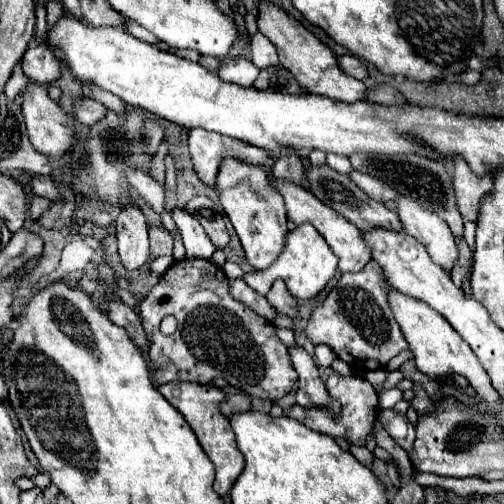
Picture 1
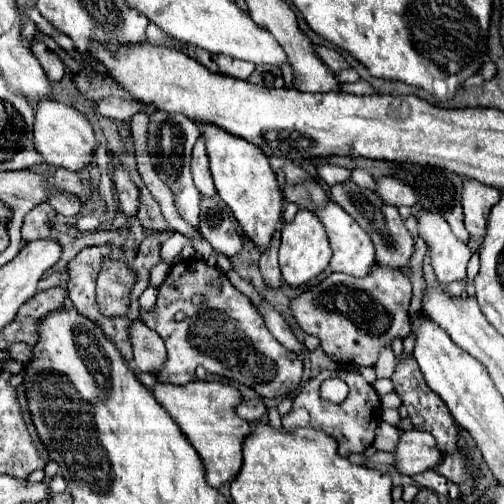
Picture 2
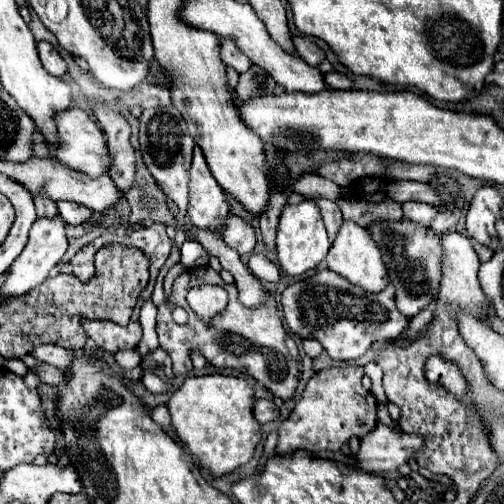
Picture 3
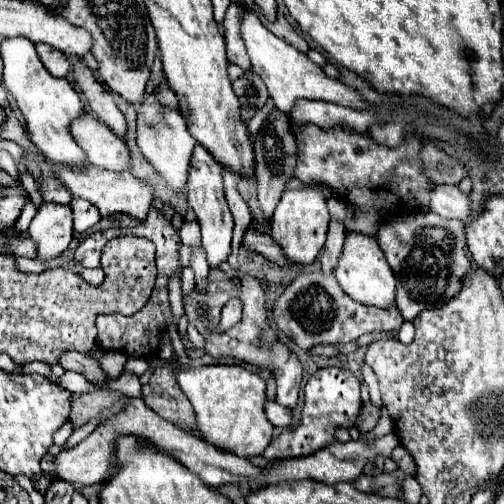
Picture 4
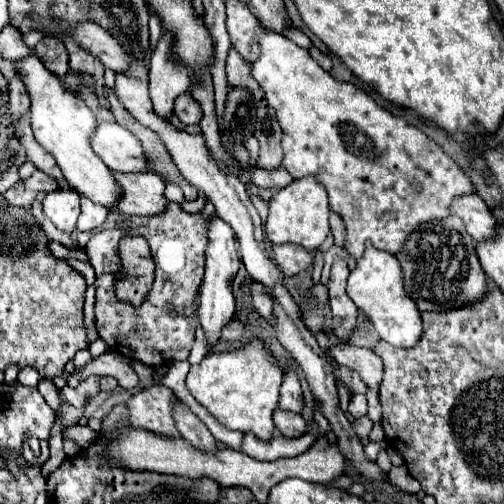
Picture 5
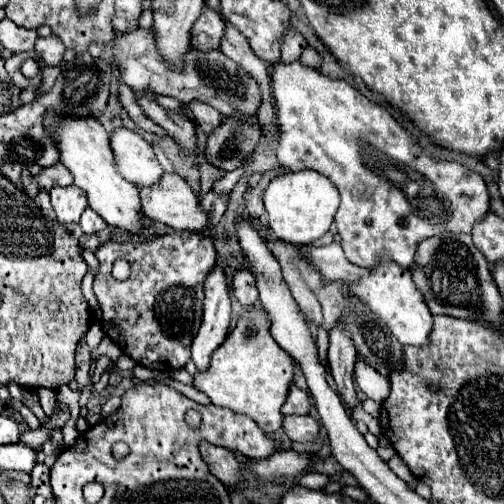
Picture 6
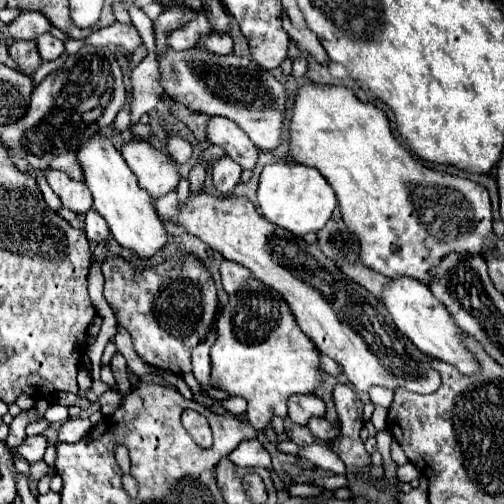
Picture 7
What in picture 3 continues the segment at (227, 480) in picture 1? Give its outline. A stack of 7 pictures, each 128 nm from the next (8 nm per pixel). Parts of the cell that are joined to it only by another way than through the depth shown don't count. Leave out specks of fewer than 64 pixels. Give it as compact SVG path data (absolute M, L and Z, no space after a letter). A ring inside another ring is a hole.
M136 350L119 351L114 355L115 361L122 370L130 370L141 363L141 356ZM224 374L188 376L168 402L176 434L188 444L188 450L200 460L202 470L212 478L234 472L254 456L256 446L262 440L262 426L256 422L252 408L252 384L244 378Z

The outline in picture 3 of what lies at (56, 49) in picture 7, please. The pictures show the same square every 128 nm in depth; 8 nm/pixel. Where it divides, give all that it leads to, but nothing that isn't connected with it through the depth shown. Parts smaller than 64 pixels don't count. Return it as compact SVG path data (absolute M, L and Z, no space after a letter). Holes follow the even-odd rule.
M38 42L38 54L40 54L42 66L52 76L64 76L66 74L66 60L56 52L56 48L50 42Z

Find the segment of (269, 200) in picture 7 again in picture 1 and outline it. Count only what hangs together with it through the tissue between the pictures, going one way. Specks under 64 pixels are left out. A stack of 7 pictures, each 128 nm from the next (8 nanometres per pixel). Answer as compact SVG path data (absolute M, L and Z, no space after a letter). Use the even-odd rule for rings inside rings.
M300 224L300 226L296 226L294 230L288 232L286 244L280 252L280 256L272 262L270 268L266 268L266 272L244 273L239 265L228 260L223 265L222 270L229 279L244 278L250 288L254 288L256 292L260 292L264 296L268 294L272 282L276 278L282 278L294 298L310 300L330 282L330 278L336 272L336 264L338 264L338 260L336 260L334 252L328 248L326 240L320 236L320 232L312 224Z

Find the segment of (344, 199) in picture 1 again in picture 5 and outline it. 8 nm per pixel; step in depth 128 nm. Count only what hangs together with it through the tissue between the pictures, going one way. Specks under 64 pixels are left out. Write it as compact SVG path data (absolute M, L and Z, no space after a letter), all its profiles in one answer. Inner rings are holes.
M458 216L422 224L416 234L404 244L404 252L396 256L404 272L404 288L416 300L418 310L448 312L468 304L476 304L488 292L488 280L480 268L476 242L468 236L464 222Z

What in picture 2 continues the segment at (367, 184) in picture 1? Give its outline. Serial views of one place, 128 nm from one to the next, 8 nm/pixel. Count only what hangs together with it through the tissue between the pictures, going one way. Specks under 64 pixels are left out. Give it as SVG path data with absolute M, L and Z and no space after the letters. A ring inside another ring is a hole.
M380 178L378 182L378 194L392 206L414 206L418 202L418 196L412 186L396 180L396 178Z

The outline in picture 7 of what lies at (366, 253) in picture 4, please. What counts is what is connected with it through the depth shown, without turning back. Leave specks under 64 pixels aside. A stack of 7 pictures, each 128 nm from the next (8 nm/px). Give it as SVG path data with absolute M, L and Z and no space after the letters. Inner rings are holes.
M394 278L394 280L390 280L390 284L384 286L382 302L388 308L388 312L392 314L400 332L404 332L428 356L442 360L446 364L452 364L464 376L472 376L478 372L480 364L474 358L474 354L466 348L464 332L460 330L460 326L456 324L456 320L452 318L448 308L444 308L444 304L432 296L428 286L424 286L412 278Z

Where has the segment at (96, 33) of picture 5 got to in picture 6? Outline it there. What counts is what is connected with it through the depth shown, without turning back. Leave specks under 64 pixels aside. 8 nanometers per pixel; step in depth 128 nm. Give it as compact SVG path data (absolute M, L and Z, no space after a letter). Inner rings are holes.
M152 26L148 30L136 28L128 34L122 34L116 40L114 64L120 68L120 78L124 84L128 84L132 90L150 88L158 96L172 96L184 104L200 100L216 108L220 114L238 118L242 122L258 118L258 108L262 104L262 92L258 82L246 70L242 70L234 60L224 56L222 50L212 50L212 52L188 50L182 60L182 68L178 70L158 54L154 36L156 32Z

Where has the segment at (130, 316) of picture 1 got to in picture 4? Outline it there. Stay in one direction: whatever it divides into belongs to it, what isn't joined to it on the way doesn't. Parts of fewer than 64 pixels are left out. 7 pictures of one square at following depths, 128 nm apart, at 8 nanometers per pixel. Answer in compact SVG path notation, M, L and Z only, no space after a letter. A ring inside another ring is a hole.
M158 368L148 384L142 386L144 404L174 426L196 430L192 404L176 384L170 368Z

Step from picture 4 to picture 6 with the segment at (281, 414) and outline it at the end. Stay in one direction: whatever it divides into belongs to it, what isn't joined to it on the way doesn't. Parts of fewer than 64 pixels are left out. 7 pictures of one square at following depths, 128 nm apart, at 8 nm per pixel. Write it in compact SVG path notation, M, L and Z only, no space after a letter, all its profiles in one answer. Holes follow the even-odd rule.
M286 416L284 432L292 442L314 442L320 432L320 424L312 416Z

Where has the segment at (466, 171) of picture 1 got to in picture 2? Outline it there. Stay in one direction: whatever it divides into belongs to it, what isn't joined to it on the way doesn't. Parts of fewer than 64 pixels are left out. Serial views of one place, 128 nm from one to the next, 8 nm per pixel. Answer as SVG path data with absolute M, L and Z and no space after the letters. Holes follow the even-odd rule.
M464 180L462 206L464 206L464 224L472 238L482 240L486 236L486 220L494 204L500 200L500 190L484 186L474 180Z

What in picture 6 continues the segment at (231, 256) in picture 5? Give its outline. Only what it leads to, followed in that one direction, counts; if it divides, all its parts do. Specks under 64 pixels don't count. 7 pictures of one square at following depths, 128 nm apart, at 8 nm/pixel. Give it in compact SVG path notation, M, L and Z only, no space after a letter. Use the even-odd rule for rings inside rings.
M216 266L204 282L204 318L192 340L192 360L198 372L208 370L212 352L224 342L230 326L230 288L220 266Z

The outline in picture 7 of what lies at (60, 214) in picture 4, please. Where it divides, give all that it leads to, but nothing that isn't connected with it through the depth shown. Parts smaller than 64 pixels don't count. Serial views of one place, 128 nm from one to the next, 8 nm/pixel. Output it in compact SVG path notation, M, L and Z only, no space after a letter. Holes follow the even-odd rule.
M46 168L44 174L50 188L60 196L64 208L74 210L78 216L92 208L92 194L84 182L76 182L66 172L54 168Z

